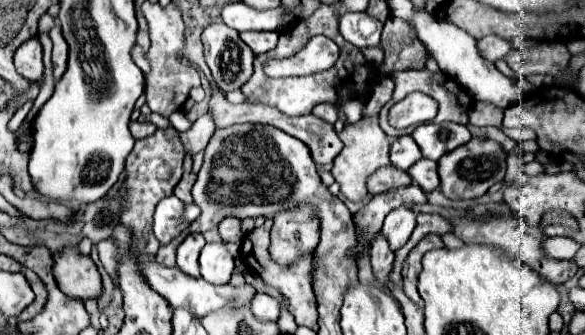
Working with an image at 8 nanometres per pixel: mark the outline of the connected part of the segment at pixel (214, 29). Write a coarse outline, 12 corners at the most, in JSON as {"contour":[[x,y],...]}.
{"contour":[[225,23],[203,31],[205,61],[221,91],[241,89],[253,51]]}

